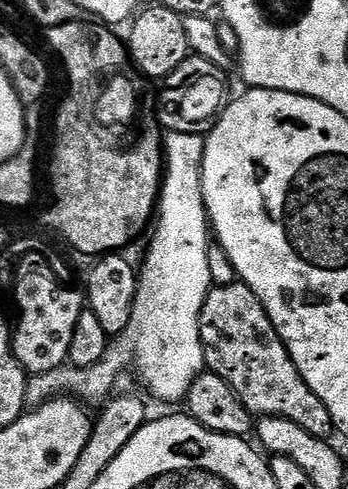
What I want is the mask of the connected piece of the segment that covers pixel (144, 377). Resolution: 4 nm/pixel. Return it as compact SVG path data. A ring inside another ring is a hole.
M171 131L165 136L164 178L156 208L154 240L146 251L142 267L140 263L138 292L128 329L107 346L106 355L96 365L59 369L31 378L28 383L31 404L37 405L55 393L66 392L82 401L105 400L115 390L118 374L129 367L134 367L139 381L156 398L166 403L185 400L188 389L192 389L192 381L196 381L206 367L200 341L200 313L212 286L208 269L212 228L202 196L205 148L206 140L202 135Z

